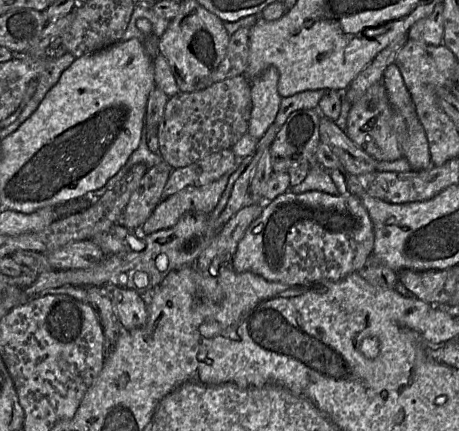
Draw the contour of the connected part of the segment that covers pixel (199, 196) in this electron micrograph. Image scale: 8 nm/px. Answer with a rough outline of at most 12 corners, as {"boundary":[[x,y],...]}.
{"boundary":[[234,169],[161,200],[140,227],[147,236],[187,212],[210,214]]}

